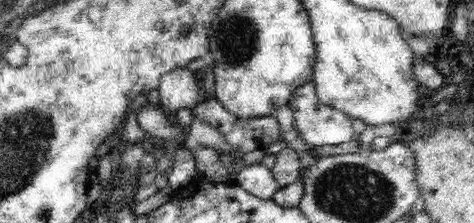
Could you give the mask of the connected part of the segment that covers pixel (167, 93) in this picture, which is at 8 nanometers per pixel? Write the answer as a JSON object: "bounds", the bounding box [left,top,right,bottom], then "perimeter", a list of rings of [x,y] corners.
{"bounds":[158,67,202,114],"perimeter":[[[176,67],[174,71],[162,77],[158,87],[160,108],[167,114],[180,111],[180,109],[196,108],[202,101],[200,87],[195,73],[184,67]]]}

